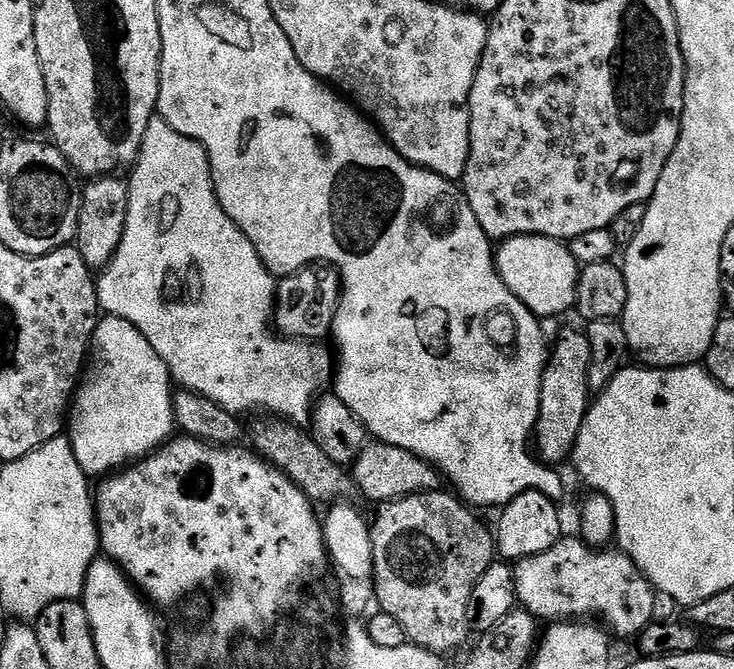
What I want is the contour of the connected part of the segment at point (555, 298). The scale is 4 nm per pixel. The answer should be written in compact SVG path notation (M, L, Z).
M510 236L507 240L503 241L498 248L498 267L500 269L500 275L504 277L504 283L520 297L520 300L528 307L532 312L536 313L541 318L547 318L547 316L556 316L559 312L568 312L576 304L576 291L581 291L582 288L582 264L581 261L576 259L575 251L565 241L555 240L553 236Z

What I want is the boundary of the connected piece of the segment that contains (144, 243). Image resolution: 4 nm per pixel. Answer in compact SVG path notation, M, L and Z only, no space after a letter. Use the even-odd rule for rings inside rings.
M160 118L153 120L149 126L148 136L144 140L144 148L140 152L138 161L138 180L142 184L152 184L152 193L148 196L148 204L152 207L152 213L145 218L141 224L133 223L125 230L120 248L117 249L112 257L111 263L106 268L108 277L102 280L102 296L106 301L106 308L109 313L115 314L121 318L127 318L133 324L147 330L149 333L156 332L155 339L160 340L176 340L176 344L172 344L166 351L169 361L184 360L184 364L188 367L188 372L192 376L196 376L196 380L200 384L205 384L202 388L203 395L211 397L217 402L227 402L237 396L240 400L245 400L248 404L257 404L260 408L269 408L277 417L280 418L296 418L299 412L304 412L313 407L314 401L317 399L320 387L324 383L331 381L334 376L334 356L323 348L323 343L309 342L304 338L281 338L274 331L270 321L274 316L274 297L278 291L277 281L272 281L272 276L268 273L268 268L256 256L244 252L248 248L248 244L244 240L236 240L236 236L232 232L224 232L228 228L228 220L224 217L224 208L220 205L220 200L216 197L218 193L217 185L214 183L212 174L212 161L208 155L207 148L201 141L183 133L179 128L171 123L163 124Z

